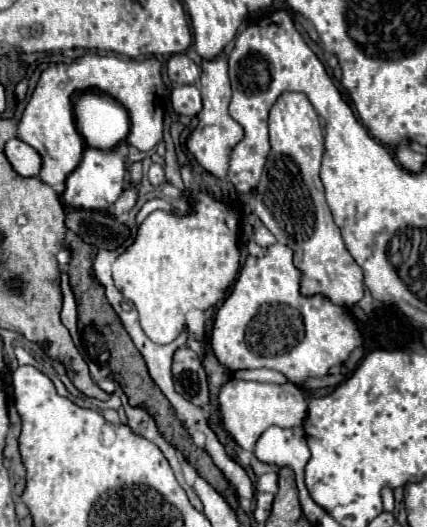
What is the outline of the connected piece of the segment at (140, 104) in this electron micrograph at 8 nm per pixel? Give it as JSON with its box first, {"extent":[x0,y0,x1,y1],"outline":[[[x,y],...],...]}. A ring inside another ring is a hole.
{"extent":[17,53,165,185],"outline":[[[87,53],[73,65],[47,67],[37,81],[37,87],[23,111],[17,129],[17,137],[41,153],[43,167],[39,177],[47,185],[63,185],[75,165],[79,165],[79,157],[83,157],[83,139],[75,127],[71,97],[89,89],[109,93],[119,103],[123,103],[123,107],[131,113],[131,135],[127,137],[127,141],[139,151],[153,149],[163,137],[165,85],[161,79],[161,63],[155,57],[143,61],[125,61],[119,57],[101,57]]]}

